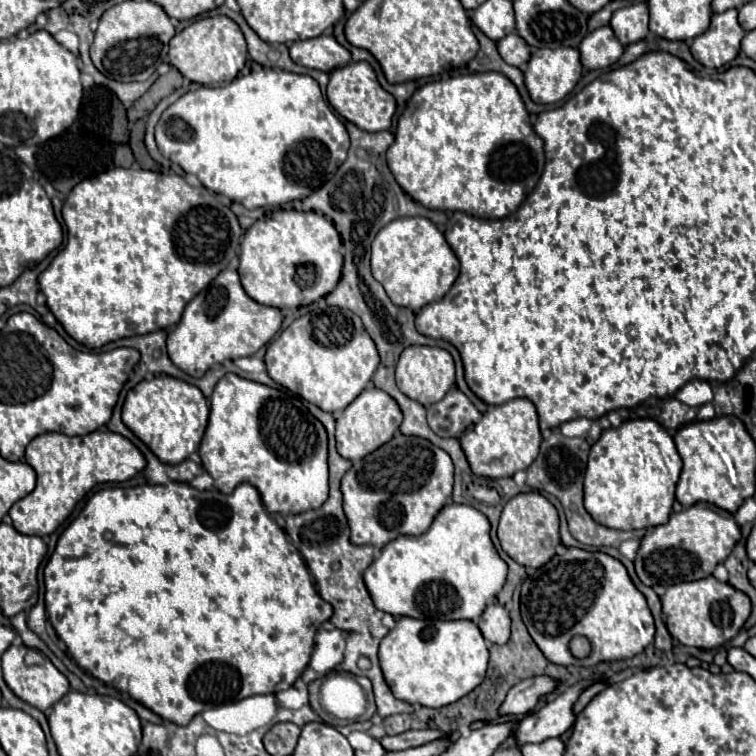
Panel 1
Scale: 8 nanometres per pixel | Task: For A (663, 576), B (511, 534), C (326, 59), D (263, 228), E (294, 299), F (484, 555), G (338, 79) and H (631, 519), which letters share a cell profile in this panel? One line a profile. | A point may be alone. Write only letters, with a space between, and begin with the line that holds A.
A
B
C
D E
F
G
H

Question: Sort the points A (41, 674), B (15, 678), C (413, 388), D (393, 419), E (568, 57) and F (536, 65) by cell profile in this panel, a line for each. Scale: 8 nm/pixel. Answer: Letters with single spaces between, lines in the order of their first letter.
A B
C
D
E F

